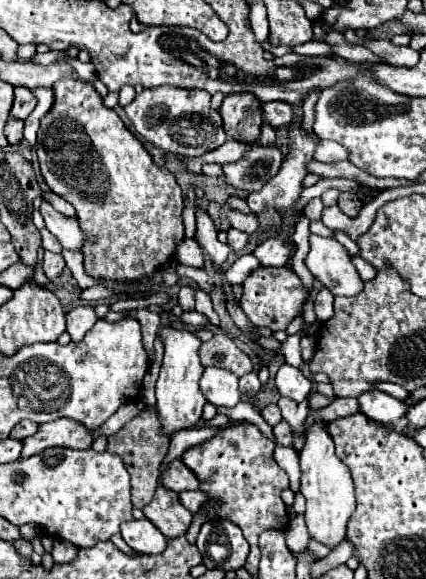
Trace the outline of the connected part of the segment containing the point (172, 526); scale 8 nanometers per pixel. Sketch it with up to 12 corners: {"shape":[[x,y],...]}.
{"shape":[[167,488],[143,514],[167,538],[185,534],[193,514]]}

